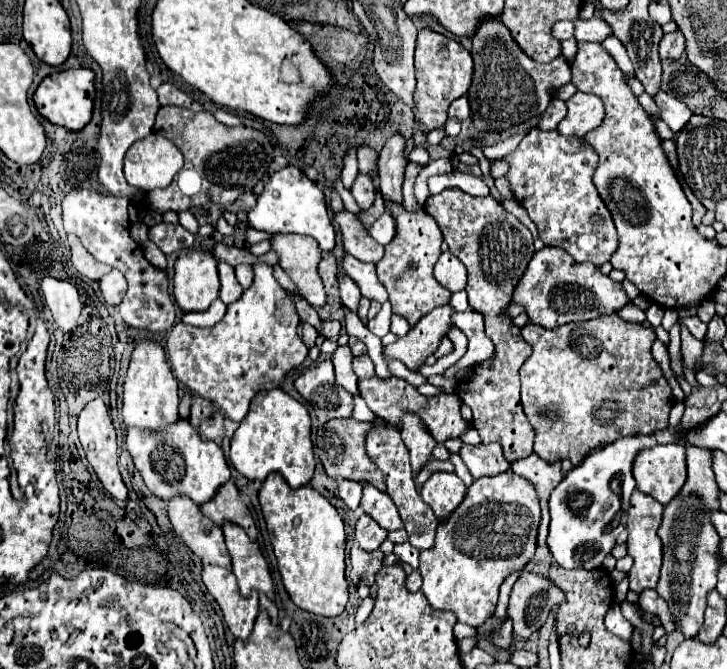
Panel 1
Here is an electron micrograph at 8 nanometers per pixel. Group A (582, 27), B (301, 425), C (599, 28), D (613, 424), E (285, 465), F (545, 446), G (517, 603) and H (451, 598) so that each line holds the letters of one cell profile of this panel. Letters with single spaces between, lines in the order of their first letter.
A C
B E
D F
G
H

